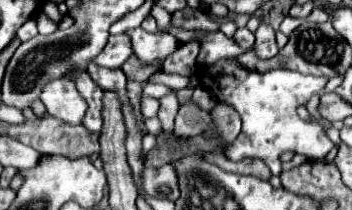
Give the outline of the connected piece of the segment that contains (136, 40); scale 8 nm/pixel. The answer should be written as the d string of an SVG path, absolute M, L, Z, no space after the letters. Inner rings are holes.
M136 27L136 29L128 29L126 35L130 35L132 47L140 57L140 61L144 63L164 59L178 49L178 39L168 33L148 33L142 31L142 27Z

